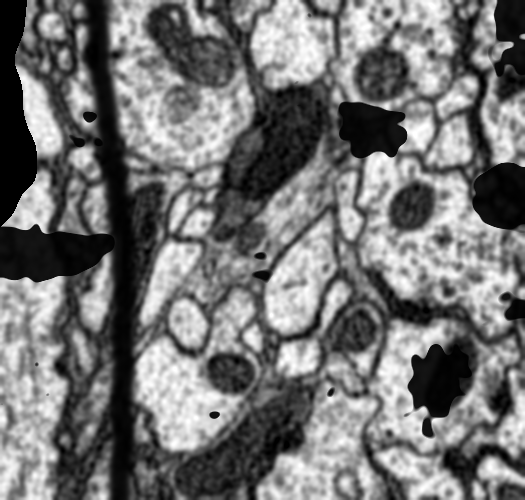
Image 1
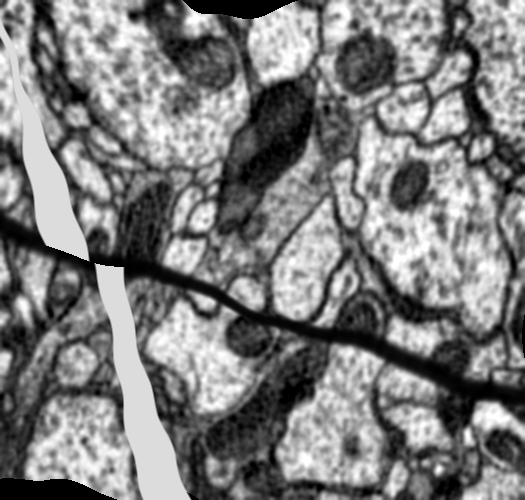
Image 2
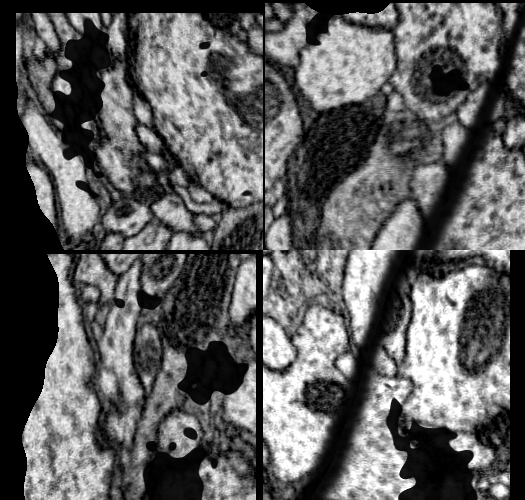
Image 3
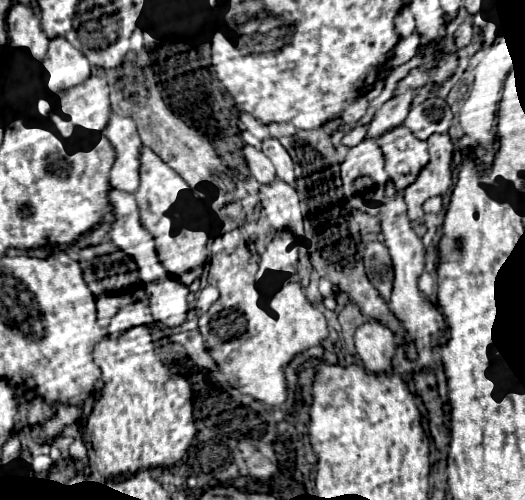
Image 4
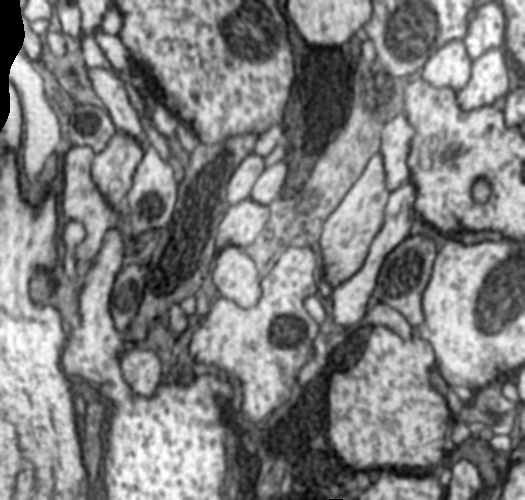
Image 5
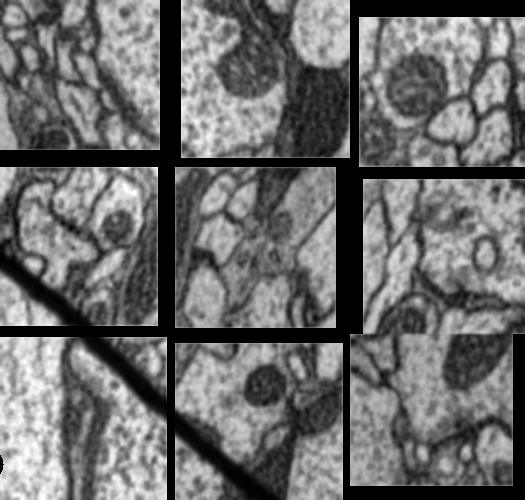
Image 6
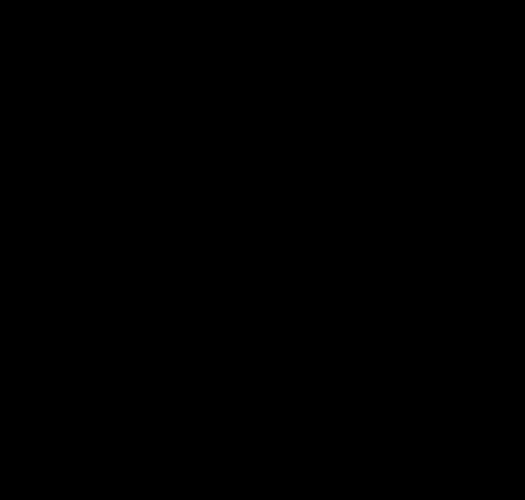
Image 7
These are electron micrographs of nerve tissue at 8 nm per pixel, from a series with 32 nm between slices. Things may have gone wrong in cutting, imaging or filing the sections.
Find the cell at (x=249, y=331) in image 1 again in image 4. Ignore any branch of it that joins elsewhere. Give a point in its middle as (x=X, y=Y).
(x=208, y=296)

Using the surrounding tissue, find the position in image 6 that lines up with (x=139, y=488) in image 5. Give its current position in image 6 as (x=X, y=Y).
(x=130, y=493)

